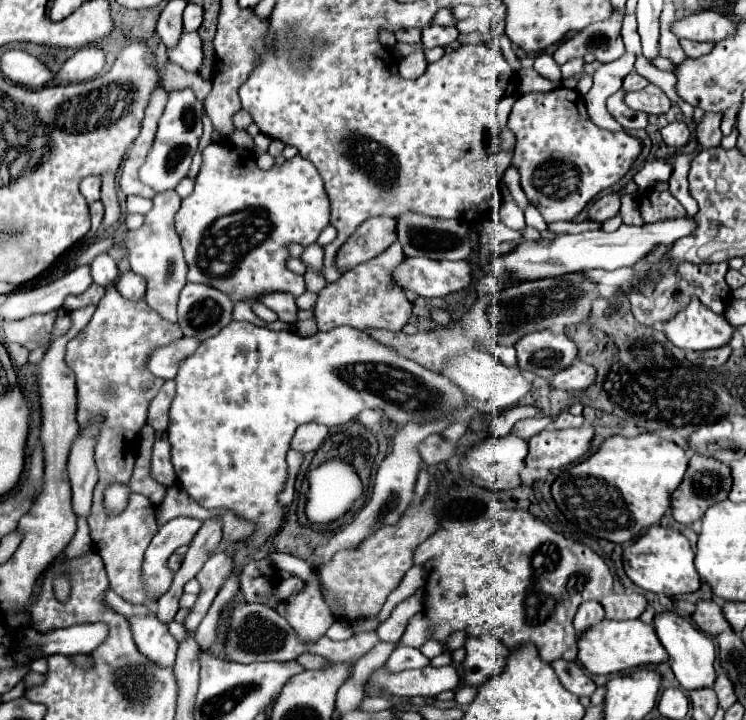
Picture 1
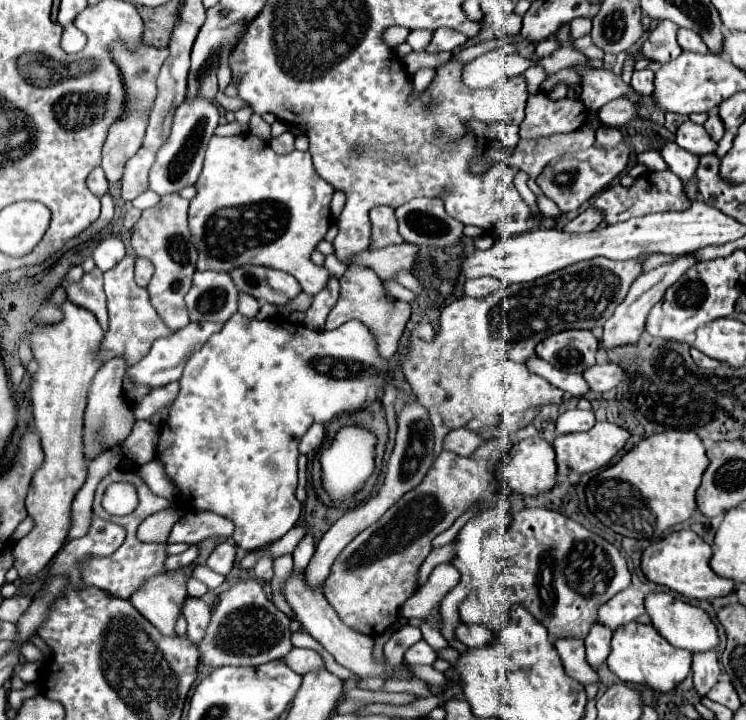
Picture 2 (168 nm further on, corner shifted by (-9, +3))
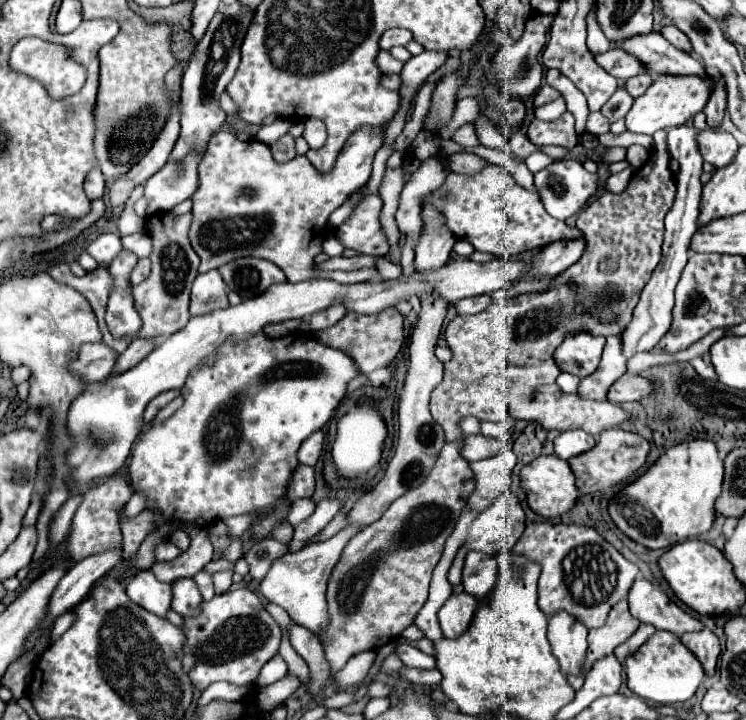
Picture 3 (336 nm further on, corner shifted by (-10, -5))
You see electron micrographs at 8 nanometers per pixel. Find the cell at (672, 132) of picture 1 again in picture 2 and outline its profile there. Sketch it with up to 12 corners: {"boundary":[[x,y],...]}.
{"boundary":[[686,121],[676,143],[694,155],[714,153],[716,141],[704,129]]}

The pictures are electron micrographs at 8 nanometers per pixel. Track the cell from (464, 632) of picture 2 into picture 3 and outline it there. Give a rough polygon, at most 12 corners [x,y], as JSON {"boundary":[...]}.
{"boundary":[[451,595],[437,613],[443,635],[457,639],[473,621],[477,601]]}

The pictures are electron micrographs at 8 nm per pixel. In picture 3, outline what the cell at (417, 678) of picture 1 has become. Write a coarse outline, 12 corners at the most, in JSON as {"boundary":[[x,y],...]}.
{"boundary":[[355,527],[279,557],[261,595],[319,639],[327,579]]}

